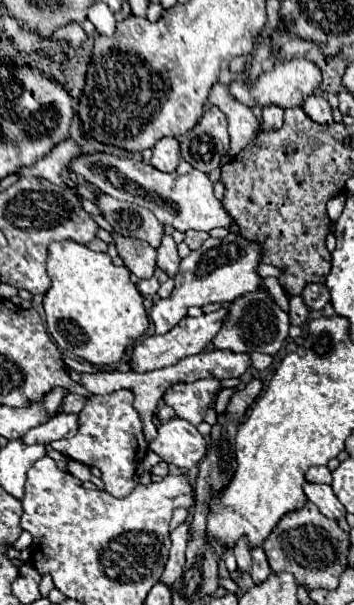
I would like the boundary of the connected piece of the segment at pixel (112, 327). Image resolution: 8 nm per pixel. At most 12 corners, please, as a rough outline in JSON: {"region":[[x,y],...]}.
{"region":[[50,243],[44,295],[62,353],[118,363],[150,325],[126,267]]}

